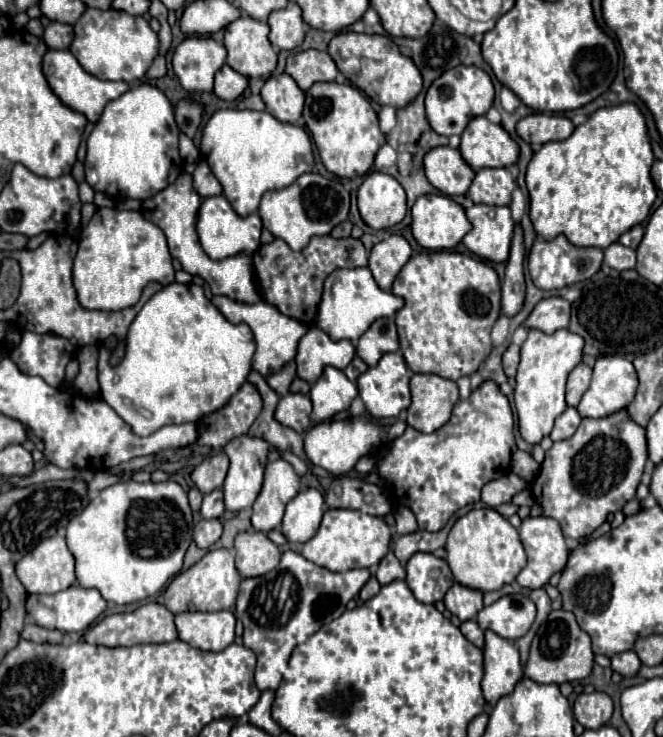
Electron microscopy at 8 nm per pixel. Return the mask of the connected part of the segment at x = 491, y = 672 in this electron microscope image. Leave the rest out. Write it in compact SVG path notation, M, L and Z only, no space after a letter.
M485 631L483 647L483 697L489 705L495 705L499 697L509 695L517 681L523 677L519 653L513 641L497 637L493 631Z

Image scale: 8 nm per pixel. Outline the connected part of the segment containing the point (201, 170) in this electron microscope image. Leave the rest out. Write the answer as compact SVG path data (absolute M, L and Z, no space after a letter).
M199 161L195 171L193 171L193 189L199 197L213 197L213 195L221 195L223 189L219 185L219 181L215 179L215 175L211 173L209 165L205 161Z

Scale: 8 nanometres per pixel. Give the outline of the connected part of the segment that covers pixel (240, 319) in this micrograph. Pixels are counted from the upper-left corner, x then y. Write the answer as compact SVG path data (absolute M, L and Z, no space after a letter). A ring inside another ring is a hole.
M221 295L213 297L211 301L231 323L247 323L251 327L255 335L255 343L257 343L257 351L253 355L253 369L259 371L263 377L279 371L287 361L291 361L297 353L297 345L301 337L307 333L307 325L301 325L301 321L297 319L285 317L275 305L269 305L267 301L245 305L245 303L239 303L229 297L221 297Z

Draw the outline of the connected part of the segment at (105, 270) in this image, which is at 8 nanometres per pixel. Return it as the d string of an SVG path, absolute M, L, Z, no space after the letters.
M97 209L89 225L79 235L79 251L73 263L73 283L79 303L85 309L99 311L133 307L145 285L151 281L159 281L161 285L175 281L171 253L161 229L157 229L151 221L145 221L139 211Z

